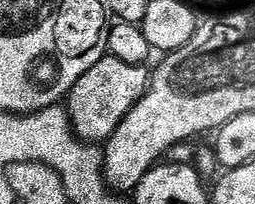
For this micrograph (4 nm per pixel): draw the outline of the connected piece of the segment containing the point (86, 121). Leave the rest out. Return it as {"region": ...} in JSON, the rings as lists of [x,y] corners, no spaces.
{"region":[[[106,56],[90,68],[74,84],[66,99],[68,118],[72,121],[72,132],[82,142],[103,144],[118,128],[130,108],[146,92],[150,70],[147,65],[125,64],[122,60]]]}

